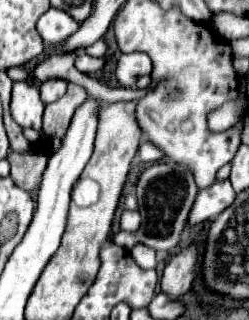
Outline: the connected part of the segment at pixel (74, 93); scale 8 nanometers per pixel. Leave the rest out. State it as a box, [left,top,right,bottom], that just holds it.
[43,82,87,138]

